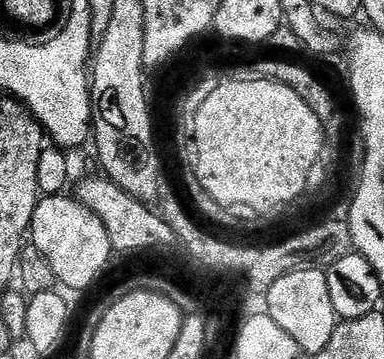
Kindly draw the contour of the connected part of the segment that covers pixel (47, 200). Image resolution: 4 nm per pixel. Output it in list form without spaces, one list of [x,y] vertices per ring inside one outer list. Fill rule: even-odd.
[[[72,195],[41,196],[37,200],[30,241],[38,247],[38,251],[42,251],[42,255],[46,255],[57,282],[61,286],[65,285],[65,290],[90,288],[107,267],[108,260],[114,257],[110,235],[106,235],[102,219],[98,219],[94,211],[90,211]]]

